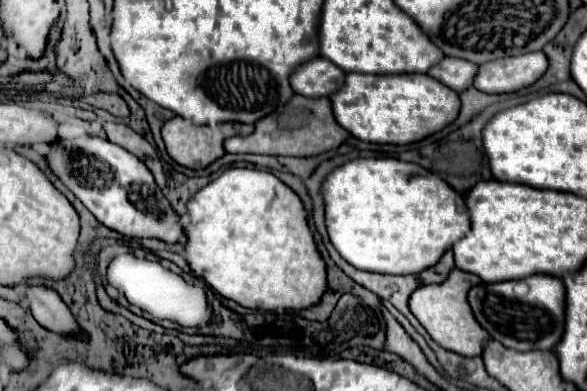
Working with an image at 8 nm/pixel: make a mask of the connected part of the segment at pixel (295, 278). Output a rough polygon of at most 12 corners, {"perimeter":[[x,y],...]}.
{"perimeter":[[231,167],[187,201],[195,277],[249,309],[327,287],[301,199]]}

